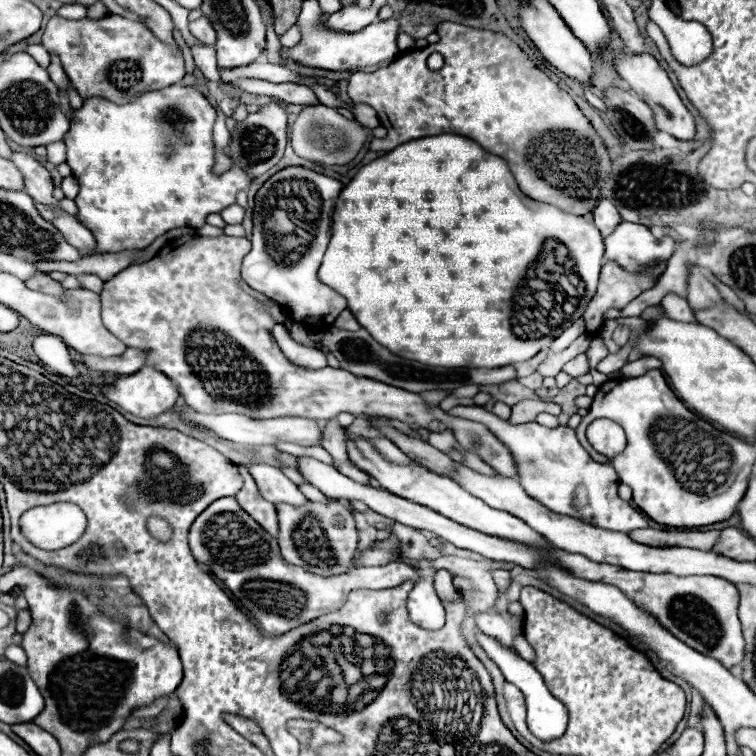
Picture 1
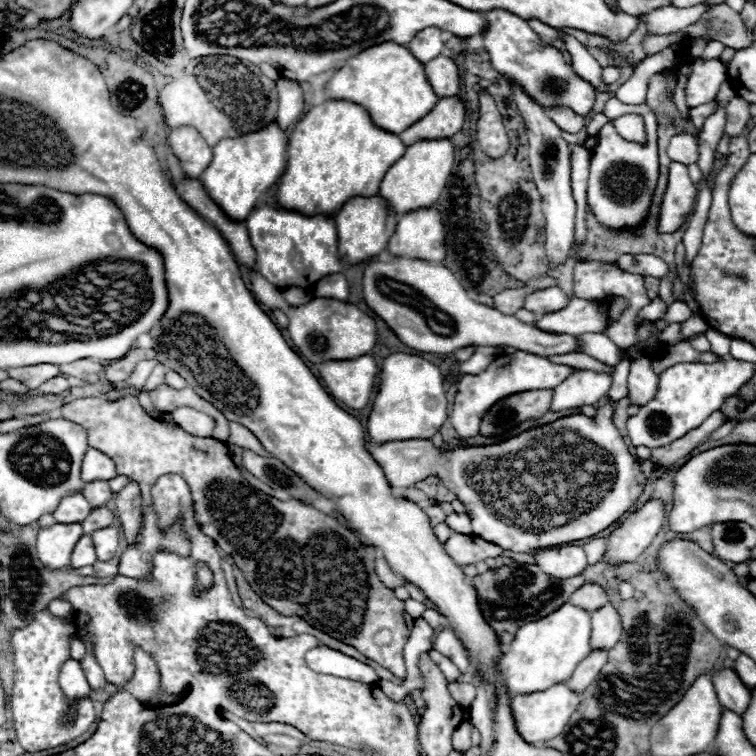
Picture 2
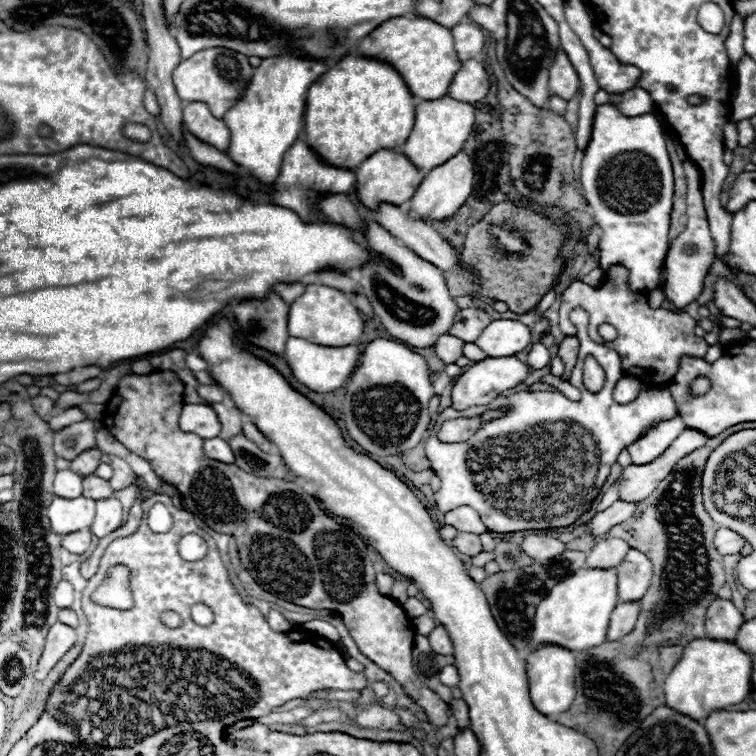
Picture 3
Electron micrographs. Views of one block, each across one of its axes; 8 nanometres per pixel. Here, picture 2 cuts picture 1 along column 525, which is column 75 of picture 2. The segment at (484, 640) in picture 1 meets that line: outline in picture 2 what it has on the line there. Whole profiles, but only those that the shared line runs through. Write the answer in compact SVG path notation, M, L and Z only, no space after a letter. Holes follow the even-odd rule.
M68 658L68 662L62 664L58 682L68 698L82 698L82 696L90 694L90 686L84 676L84 670L82 670L80 662L74 658Z

